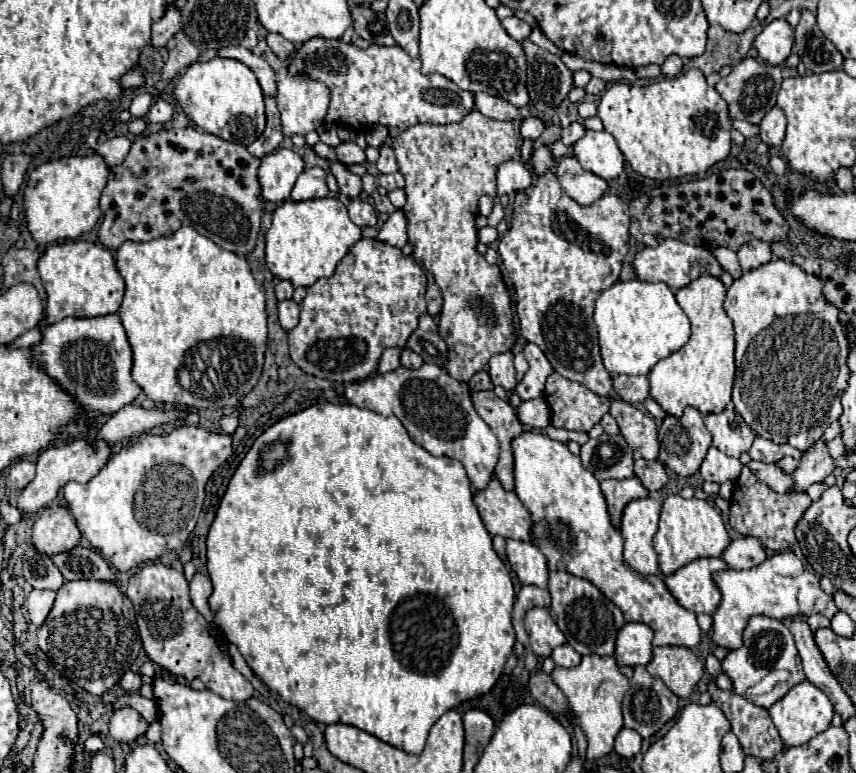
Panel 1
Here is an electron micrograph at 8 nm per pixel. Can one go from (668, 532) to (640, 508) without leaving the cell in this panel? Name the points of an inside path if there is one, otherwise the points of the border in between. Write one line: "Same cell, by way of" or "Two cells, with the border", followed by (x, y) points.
Two cells, with the border (662, 503), (657, 533), (655, 533), (652, 542), (653, 547), (657, 552), (659, 567), (663, 575)

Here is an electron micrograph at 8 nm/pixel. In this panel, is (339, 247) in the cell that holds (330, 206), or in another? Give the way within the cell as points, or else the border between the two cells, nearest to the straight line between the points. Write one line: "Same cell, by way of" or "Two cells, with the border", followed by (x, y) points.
Same cell, by way of (336, 245)

